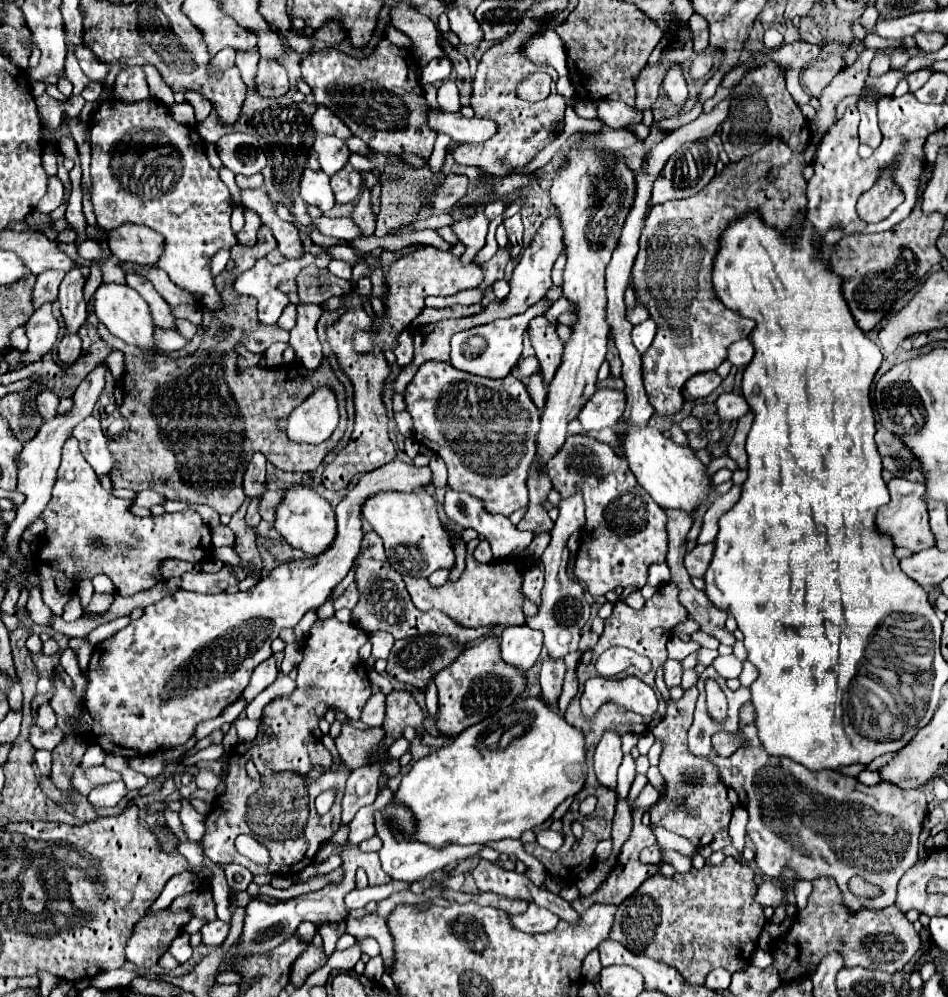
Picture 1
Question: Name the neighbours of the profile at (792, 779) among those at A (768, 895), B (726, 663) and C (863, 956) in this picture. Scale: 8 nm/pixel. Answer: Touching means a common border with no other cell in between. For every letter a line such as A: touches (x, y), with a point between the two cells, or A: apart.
A: touches (772, 879)
B: touches (717, 672)
C: touches (841, 896)

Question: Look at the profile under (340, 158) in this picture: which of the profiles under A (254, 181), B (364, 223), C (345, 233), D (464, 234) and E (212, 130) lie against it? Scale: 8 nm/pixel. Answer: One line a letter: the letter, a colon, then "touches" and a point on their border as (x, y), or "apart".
A: apart
B: apart
C: apart
D: apart
E: touches (312, 146)

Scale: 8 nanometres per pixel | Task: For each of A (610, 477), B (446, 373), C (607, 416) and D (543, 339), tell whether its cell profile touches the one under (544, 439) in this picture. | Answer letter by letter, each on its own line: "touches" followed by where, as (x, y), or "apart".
A: touches (556, 453)
B: touches (536, 437)
C: touches (584, 404)
D: touches (559, 364)

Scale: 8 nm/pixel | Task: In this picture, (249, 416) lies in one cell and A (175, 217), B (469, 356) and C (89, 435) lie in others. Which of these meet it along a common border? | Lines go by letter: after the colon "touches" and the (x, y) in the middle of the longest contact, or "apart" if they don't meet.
A: touches (221, 297)
B: apart
C: touches (115, 458)

